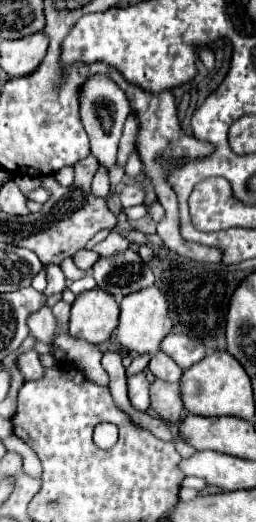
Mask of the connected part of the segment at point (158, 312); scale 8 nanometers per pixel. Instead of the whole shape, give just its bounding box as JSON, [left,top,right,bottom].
[116,286,172,354]

